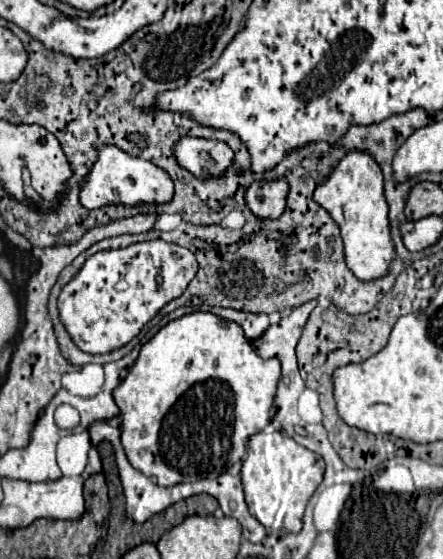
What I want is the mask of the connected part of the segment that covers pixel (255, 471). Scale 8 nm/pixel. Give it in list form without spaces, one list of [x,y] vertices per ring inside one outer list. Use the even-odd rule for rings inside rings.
[[[260,431],[250,437],[248,453],[242,465],[242,485],[246,505],[250,513],[268,529],[280,527],[286,533],[298,533],[302,529],[302,515],[308,499],[324,477],[324,461],[318,453],[298,445],[292,437],[280,431]],[[278,511],[284,511],[284,519],[276,521]]]

